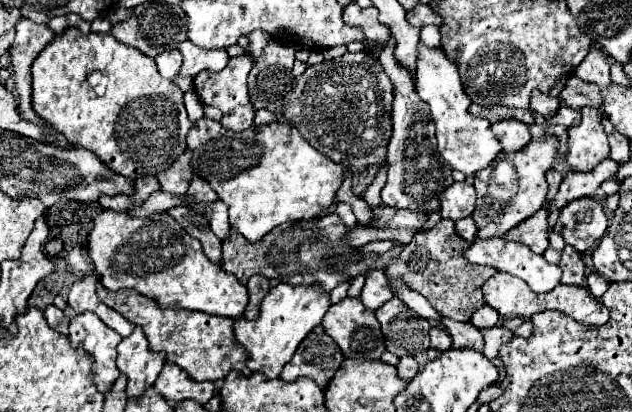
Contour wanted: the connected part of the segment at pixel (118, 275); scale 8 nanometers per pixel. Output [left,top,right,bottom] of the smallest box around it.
[87,210,247,320]

